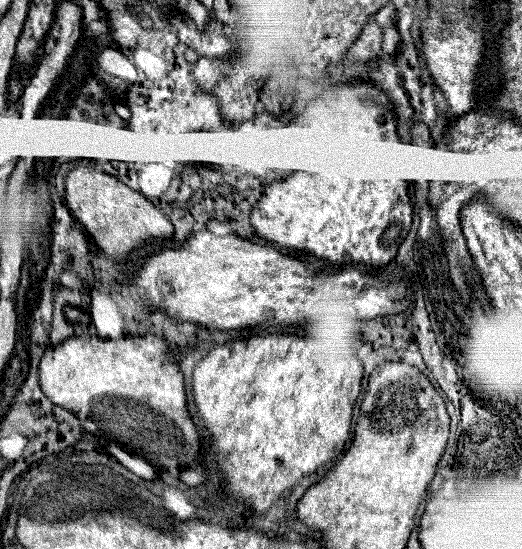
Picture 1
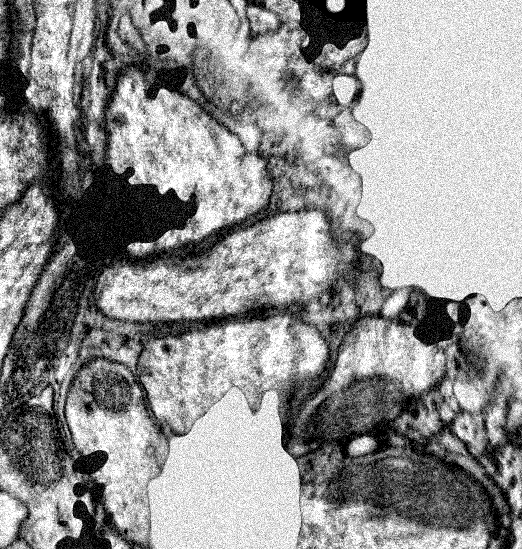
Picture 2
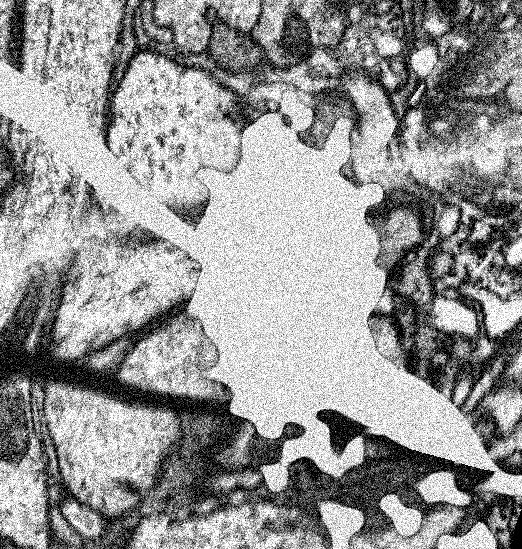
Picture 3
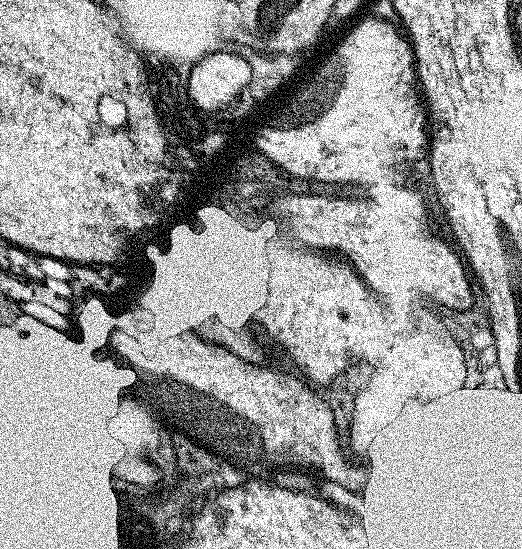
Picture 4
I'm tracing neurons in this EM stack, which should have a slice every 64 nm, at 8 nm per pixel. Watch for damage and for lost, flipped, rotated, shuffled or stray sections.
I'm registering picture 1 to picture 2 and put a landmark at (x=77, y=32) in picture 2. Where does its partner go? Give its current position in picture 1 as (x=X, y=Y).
(x=438, y=42)

